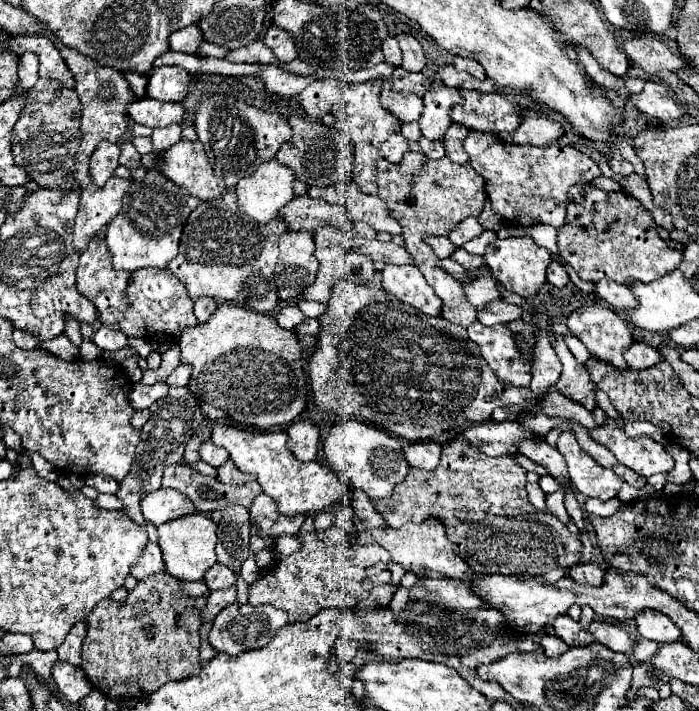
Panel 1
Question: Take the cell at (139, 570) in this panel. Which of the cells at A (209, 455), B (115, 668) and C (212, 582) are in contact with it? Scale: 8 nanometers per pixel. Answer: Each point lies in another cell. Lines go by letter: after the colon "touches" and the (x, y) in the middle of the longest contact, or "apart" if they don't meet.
A: apart
B: touches (150, 575)
C: apart

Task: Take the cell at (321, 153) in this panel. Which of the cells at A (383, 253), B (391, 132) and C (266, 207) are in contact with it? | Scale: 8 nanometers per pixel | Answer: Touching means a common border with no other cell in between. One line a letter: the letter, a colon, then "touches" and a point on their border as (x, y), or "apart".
A: apart
B: touches (344, 137)
C: touches (286, 166)

